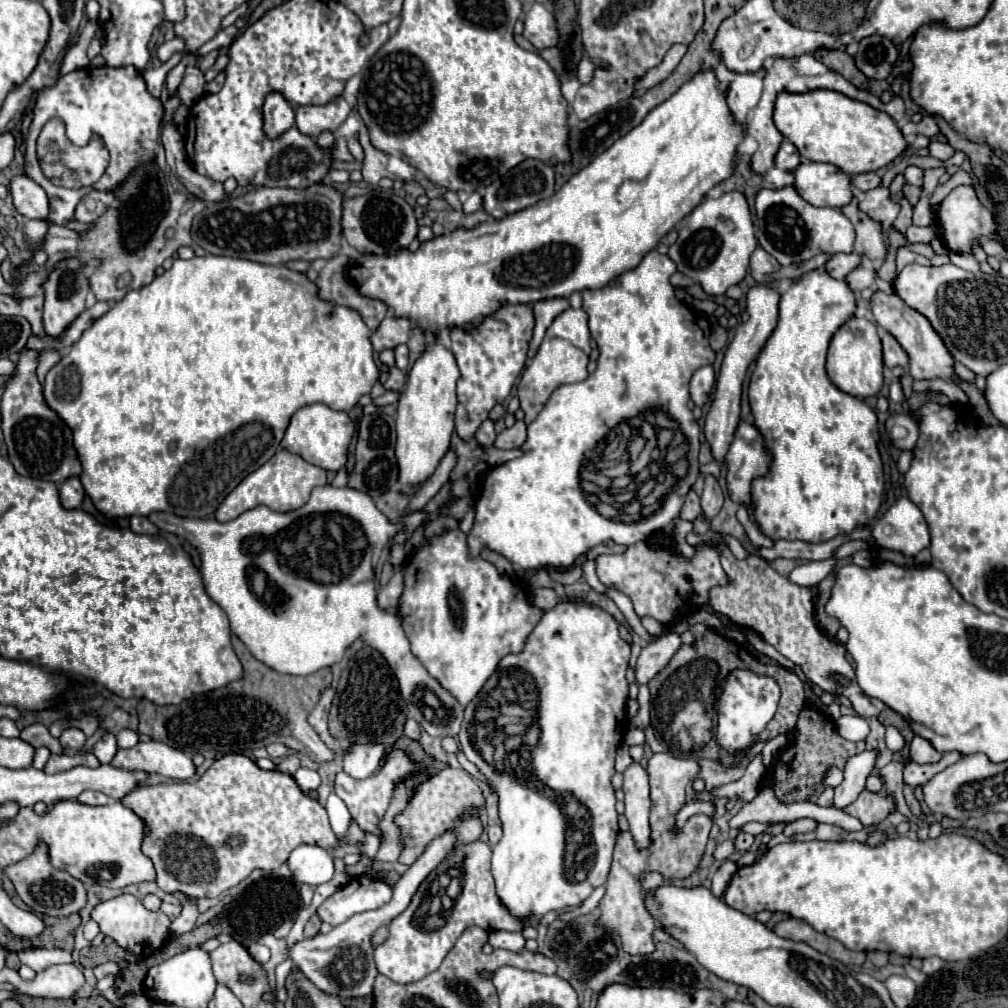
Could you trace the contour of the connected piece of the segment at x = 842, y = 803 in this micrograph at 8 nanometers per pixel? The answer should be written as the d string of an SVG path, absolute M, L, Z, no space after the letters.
M862 751L848 759L846 769L844 769L844 781L842 781L842 785L838 785L834 789L836 791L836 795L834 795L836 809L844 809L852 801L856 801L856 797L864 791L866 777L872 773L874 763L876 763L874 751Z

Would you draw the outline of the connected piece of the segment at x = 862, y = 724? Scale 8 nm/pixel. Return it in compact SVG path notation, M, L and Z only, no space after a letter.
M842 715L836 721L836 729L848 741L862 741L870 733L866 719L864 717L858 717L858 715Z

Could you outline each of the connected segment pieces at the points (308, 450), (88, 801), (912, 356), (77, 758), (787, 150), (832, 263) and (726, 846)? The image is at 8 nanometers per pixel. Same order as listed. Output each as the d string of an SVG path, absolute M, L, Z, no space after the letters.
M316 403L316 405L302 407L292 415L280 447L290 451L290 453L300 455L304 461L308 461L312 465L318 465L326 471L338 471L346 463L352 433L354 433L354 423L350 421L350 417L346 413L334 411L326 405Z
M84 791L80 797L78 797L80 803L84 805L106 805L108 803L108 797L100 791Z
M876 291L870 299L870 309L876 317L876 323L886 329L906 351L908 359L910 359L910 377L916 381L924 381L924 379L944 379L944 381L956 381L958 375L954 371L954 359L952 353L948 351L948 347L944 347L944 341L940 339L940 335L936 335L936 331L932 331L932 323L928 323L928 319L924 319L924 315L920 315L916 309L908 307L898 295L894 293L882 293Z
M50 755L50 761L46 763L44 771L46 773L60 773L60 771L68 771L72 767L98 767L100 763L92 757L92 755Z
M784 139L784 141L782 141L780 151L776 153L774 165L776 165L778 169L784 169L784 171L792 171L792 169L796 169L796 167L800 165L798 151L796 151L796 147L794 147L788 139Z
M838 253L838 255L832 255L828 259L828 263L824 265L824 271L828 271L828 275L832 275L834 279L844 279L860 263L862 263L862 255L856 255L856 253Z
M724 841L724 843L720 843L716 849L714 849L714 859L716 861L726 861L730 855L734 853L734 841Z

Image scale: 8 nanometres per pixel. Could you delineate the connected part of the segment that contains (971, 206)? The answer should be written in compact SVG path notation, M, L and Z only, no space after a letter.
M960 185L960 187L952 189L950 195L940 203L940 209L936 215L938 215L940 227L944 229L942 241L954 253L972 253L972 247L980 245L982 237L996 239L996 217L992 215L990 209L986 209L982 205L974 187L970 187L970 185L968 187Z

